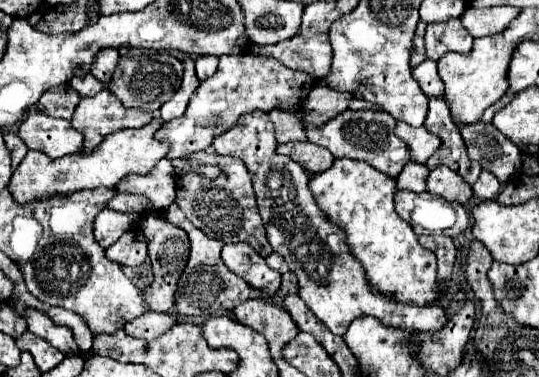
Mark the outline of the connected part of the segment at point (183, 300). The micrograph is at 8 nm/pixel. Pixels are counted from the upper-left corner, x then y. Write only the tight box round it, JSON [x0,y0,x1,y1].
[158,202,260,316]

